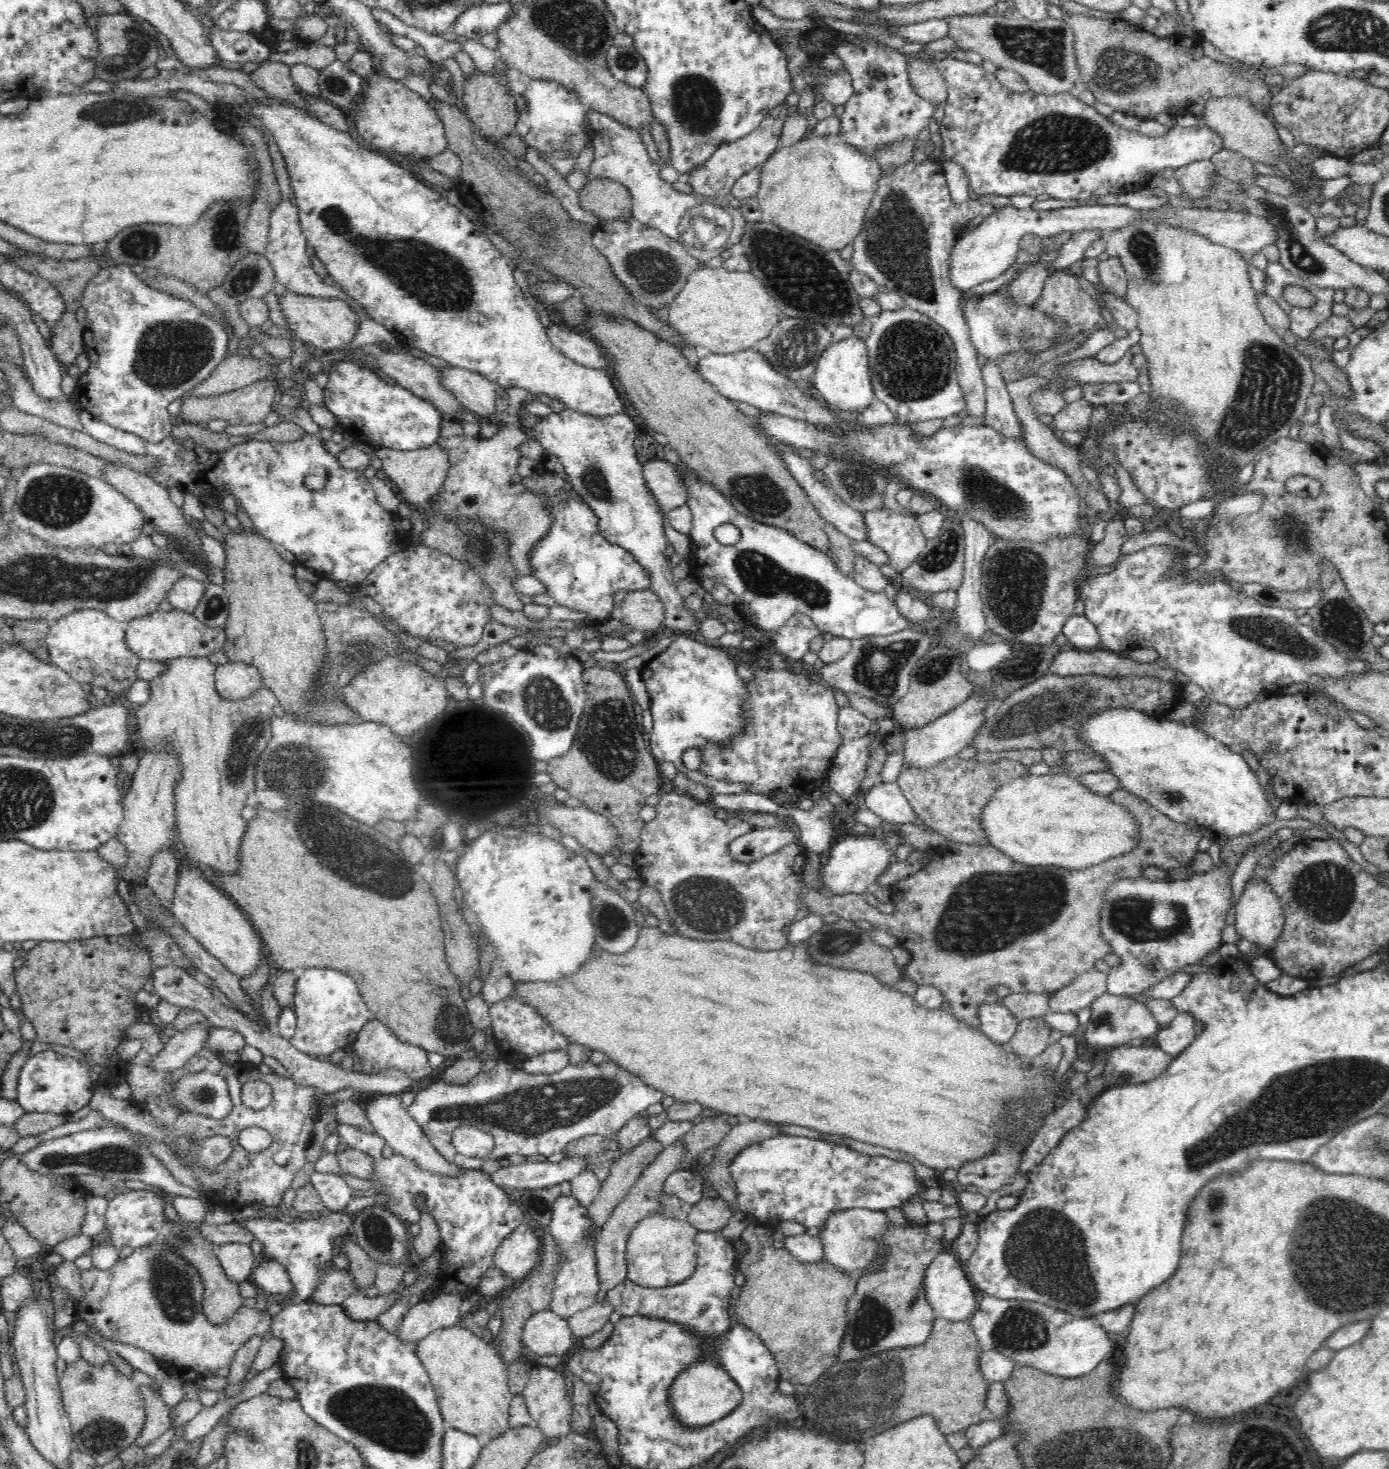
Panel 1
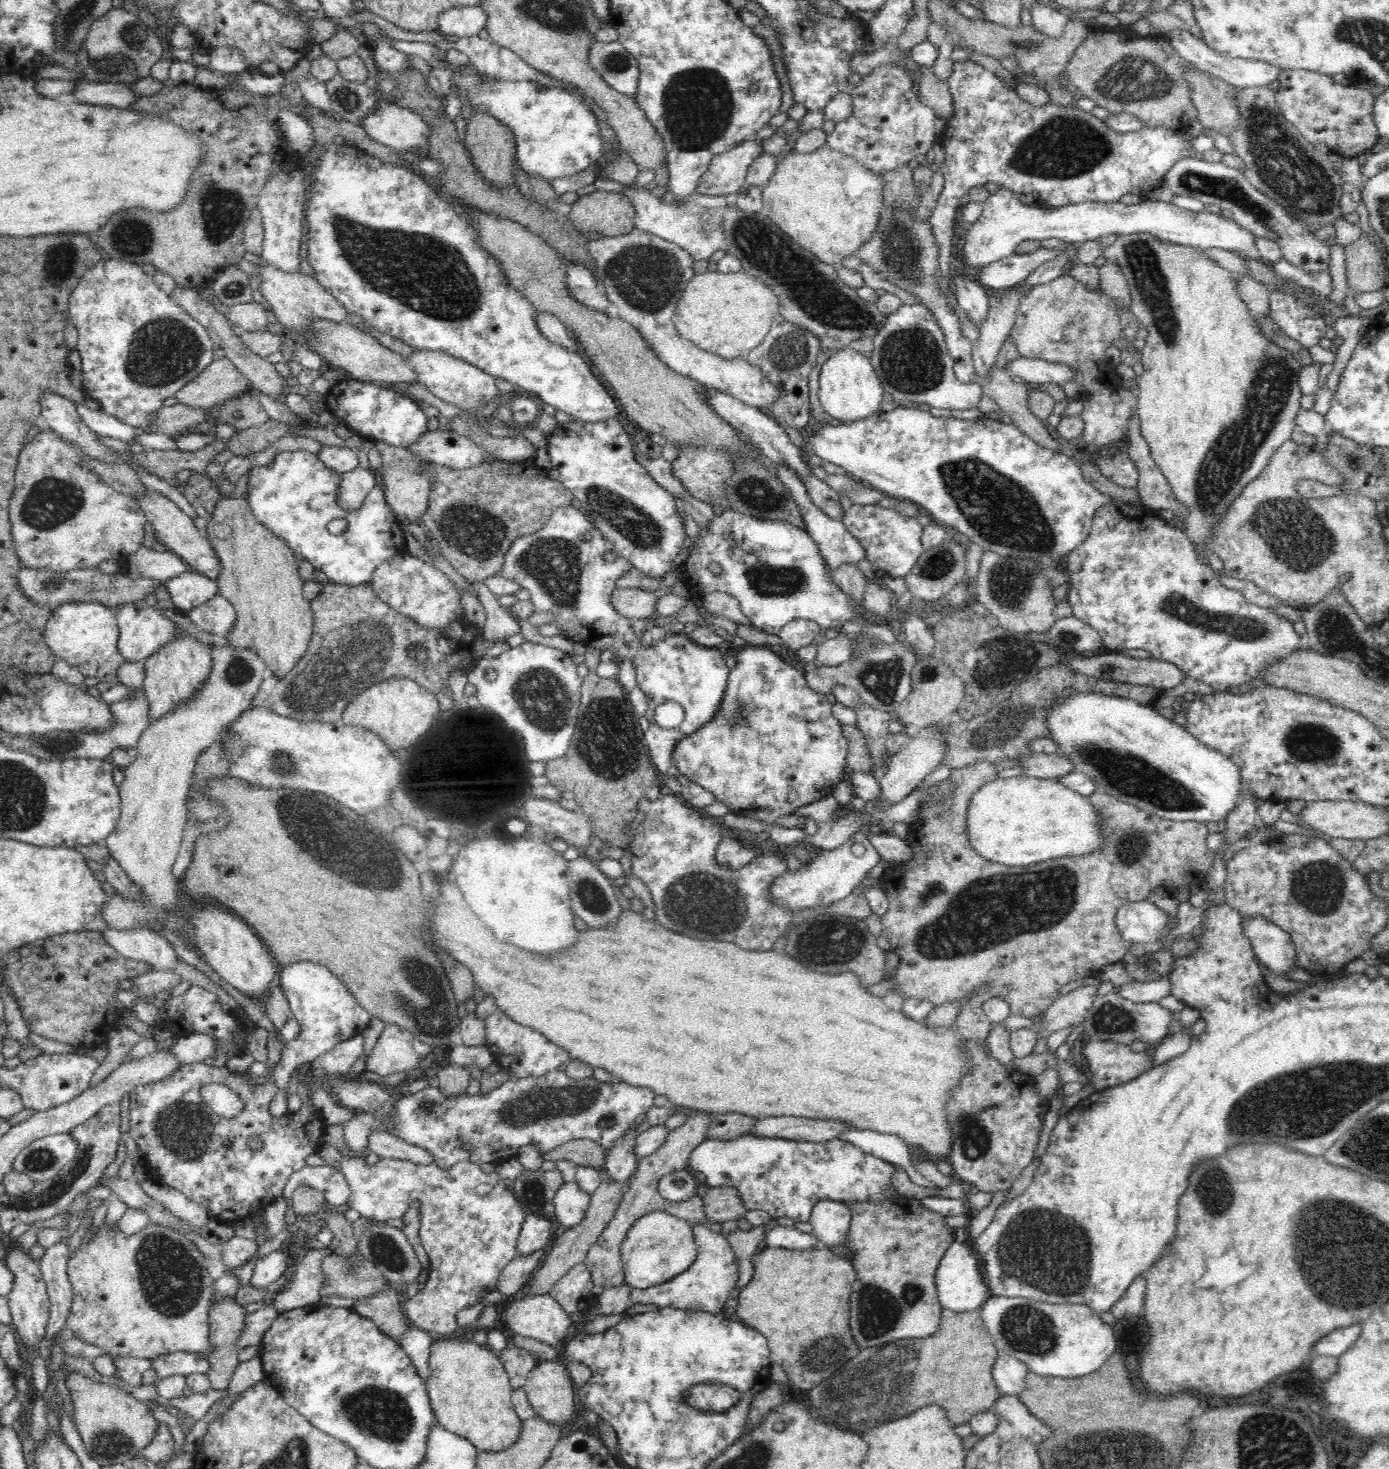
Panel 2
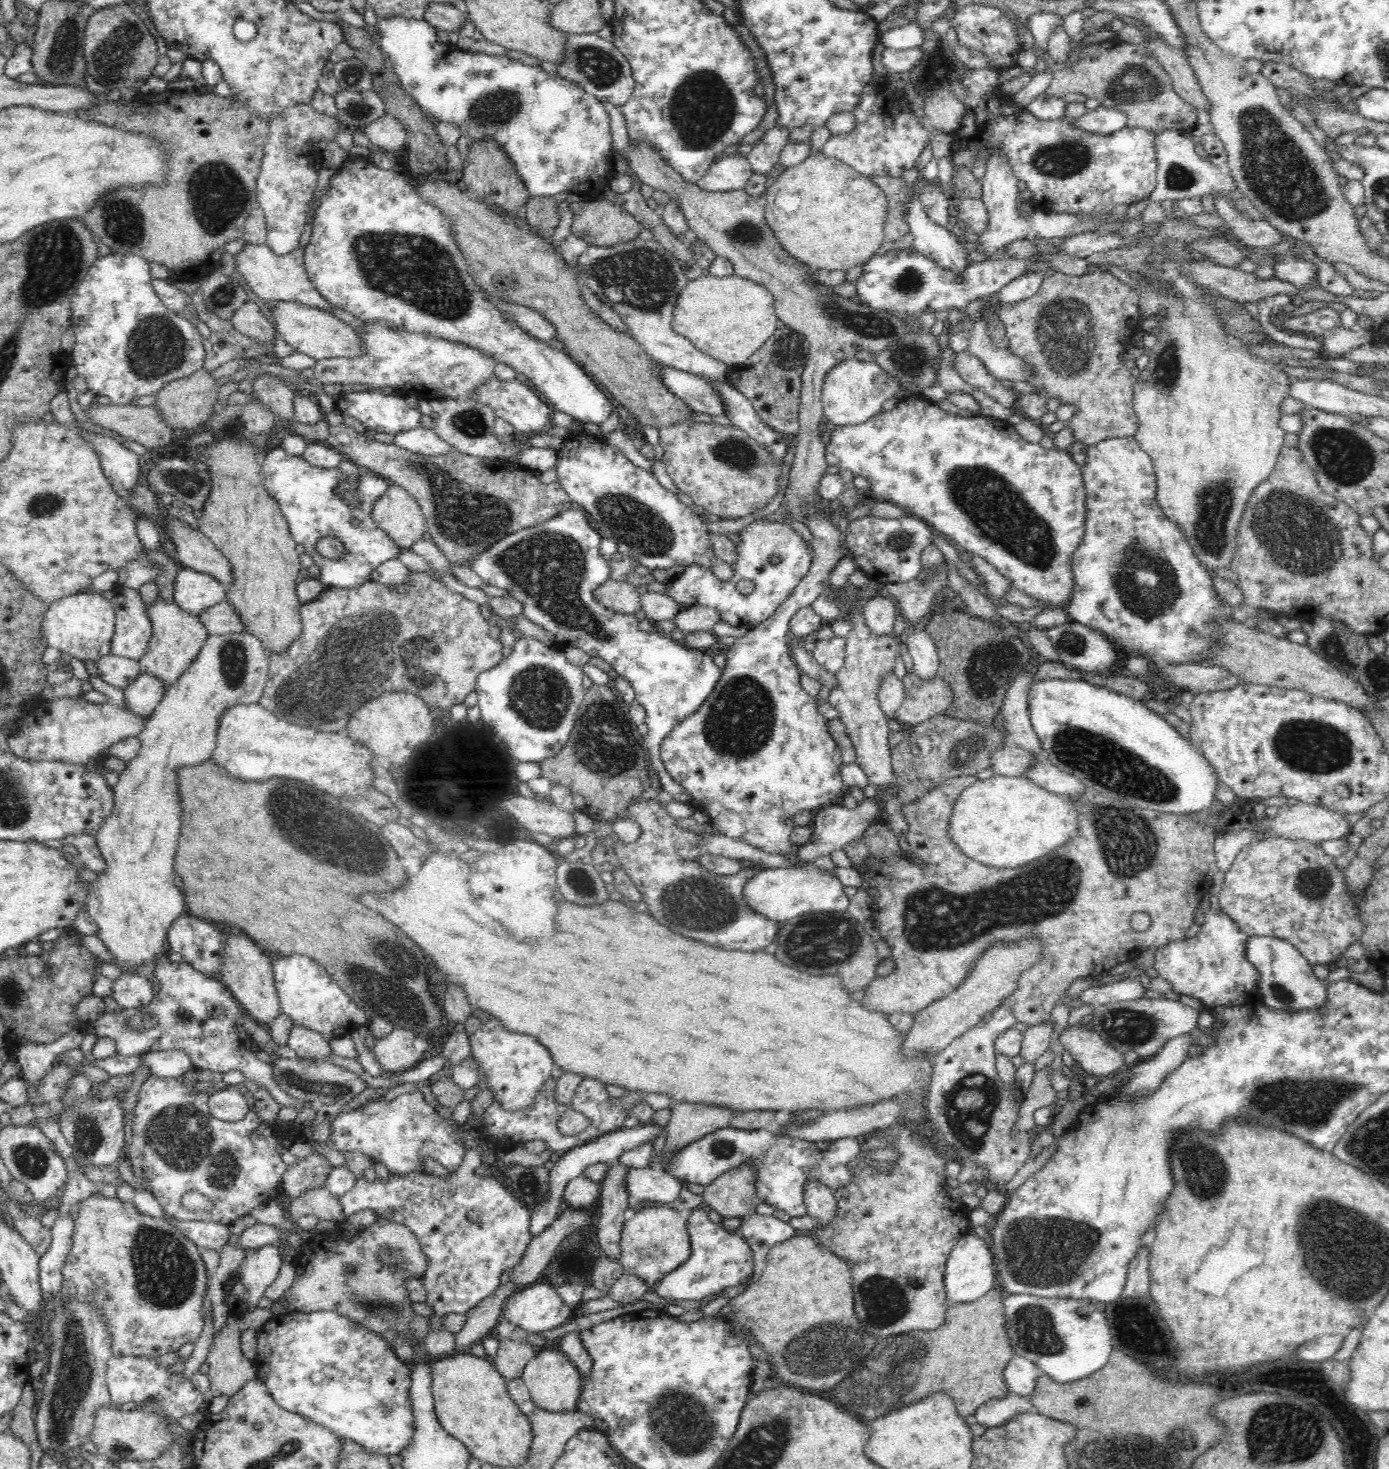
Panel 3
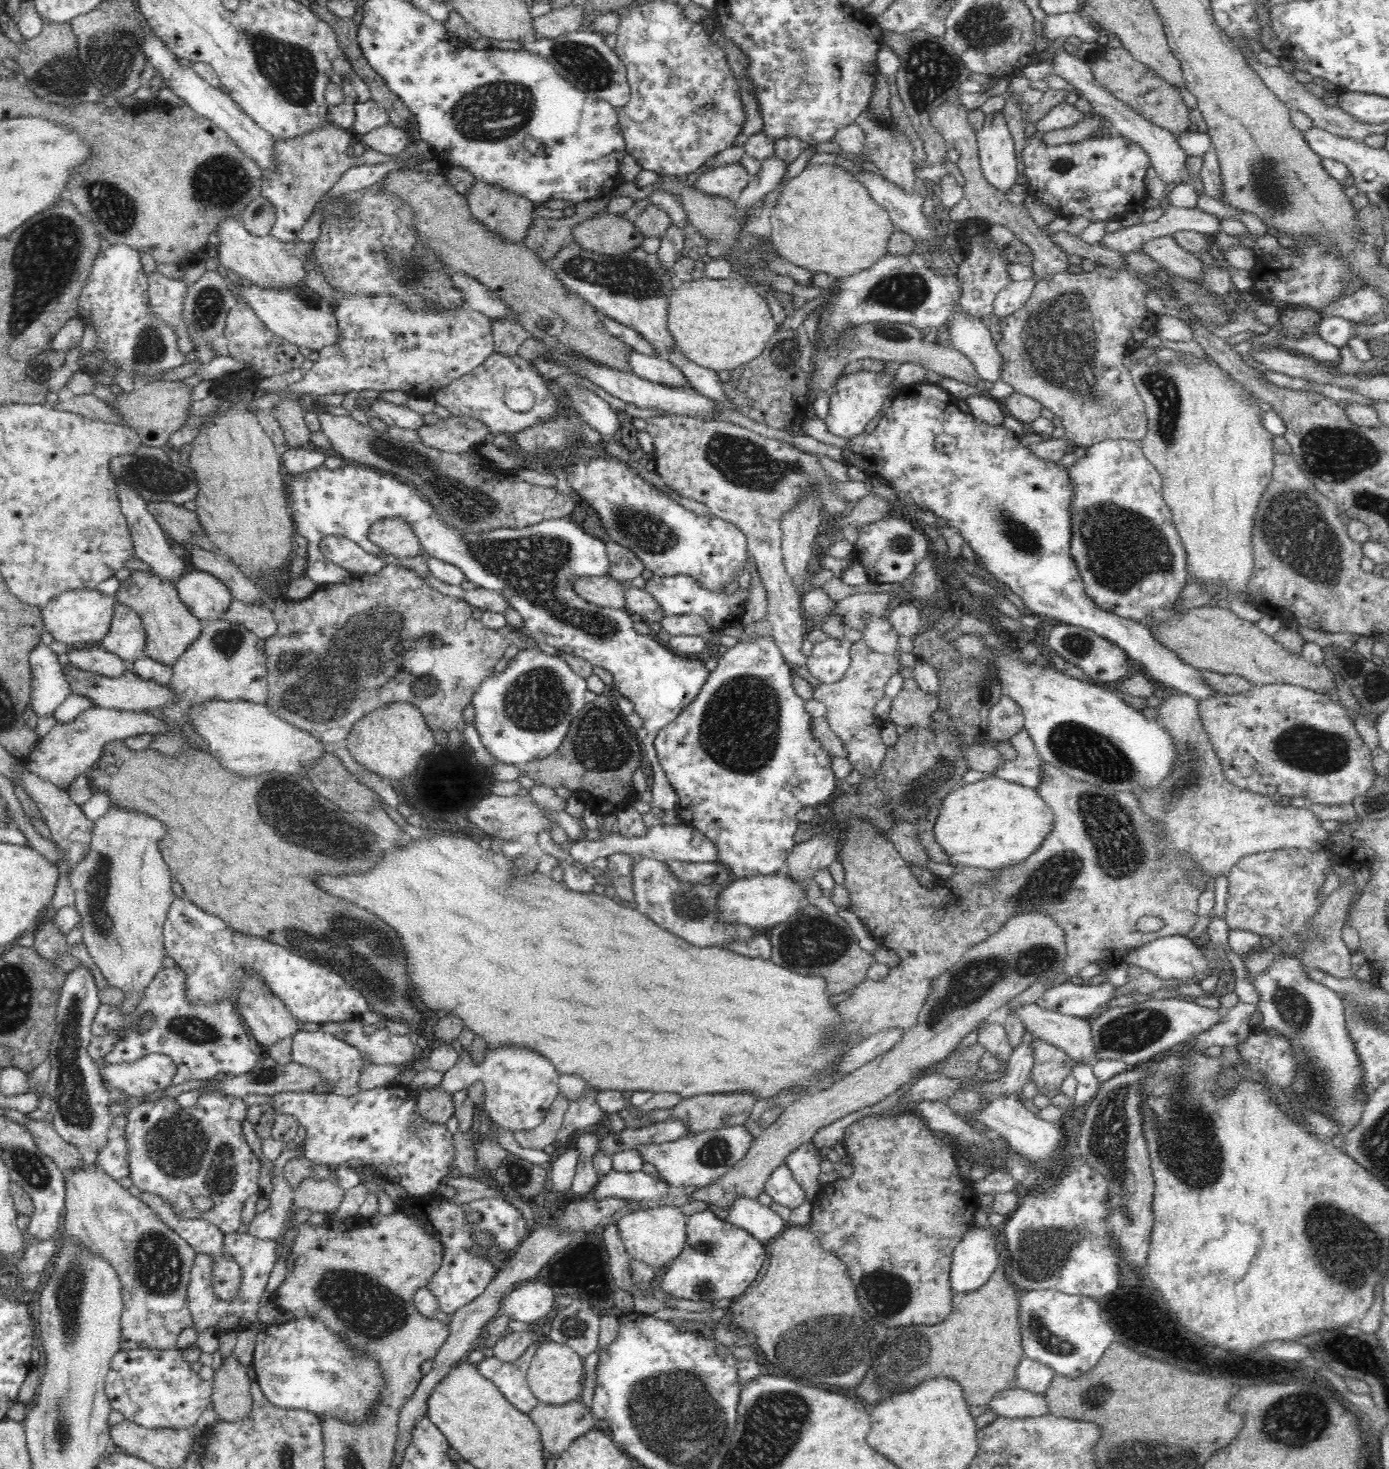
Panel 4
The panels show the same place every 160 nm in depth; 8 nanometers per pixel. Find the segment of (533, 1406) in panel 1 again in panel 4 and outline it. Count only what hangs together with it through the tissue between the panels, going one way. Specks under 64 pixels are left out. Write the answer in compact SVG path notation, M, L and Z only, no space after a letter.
M548 1341L539 1344L527 1372L527 1385L538 1403L562 1405L581 1398L585 1369L583 1359L569 1346Z

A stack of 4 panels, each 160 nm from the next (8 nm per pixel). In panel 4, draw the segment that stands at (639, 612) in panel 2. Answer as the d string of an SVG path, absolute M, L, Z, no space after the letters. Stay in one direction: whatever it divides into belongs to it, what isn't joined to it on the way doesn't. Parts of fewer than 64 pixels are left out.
M609 576L579 579L575 584L575 590L587 602L626 611L627 588Z

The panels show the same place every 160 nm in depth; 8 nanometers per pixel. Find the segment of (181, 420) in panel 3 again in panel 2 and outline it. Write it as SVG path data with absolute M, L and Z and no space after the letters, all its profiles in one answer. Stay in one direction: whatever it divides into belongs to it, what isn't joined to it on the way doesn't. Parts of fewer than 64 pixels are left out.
M224 356L209 364L200 376L179 390L176 399L180 403L207 409L249 390L249 380Z

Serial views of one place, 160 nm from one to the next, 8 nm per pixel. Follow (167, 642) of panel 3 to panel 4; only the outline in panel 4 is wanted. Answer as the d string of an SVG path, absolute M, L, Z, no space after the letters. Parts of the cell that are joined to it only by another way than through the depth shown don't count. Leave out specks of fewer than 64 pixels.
M133 571L133 578L121 582L116 599L130 607L141 617L147 639L145 655L167 667L174 666L186 654L190 644L202 634L204 623L190 613L189 608L178 597L175 585L150 571Z

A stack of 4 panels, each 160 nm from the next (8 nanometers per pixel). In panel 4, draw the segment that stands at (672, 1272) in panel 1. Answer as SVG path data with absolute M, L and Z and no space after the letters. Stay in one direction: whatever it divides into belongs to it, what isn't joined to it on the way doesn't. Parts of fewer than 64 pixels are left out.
M651 1205L648 1209L638 1209L626 1213L618 1221L618 1230L631 1259L651 1266L657 1272L663 1272L682 1254L687 1243L687 1219L680 1208Z

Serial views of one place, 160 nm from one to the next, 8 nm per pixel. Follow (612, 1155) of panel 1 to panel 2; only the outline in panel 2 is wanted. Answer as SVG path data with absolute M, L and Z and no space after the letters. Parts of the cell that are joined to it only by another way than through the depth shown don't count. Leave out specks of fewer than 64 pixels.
M575 1138L565 1142L550 1152L543 1154L544 1160L568 1160L577 1167L591 1167L598 1172L602 1178L607 1176L607 1154L609 1149L589 1138Z

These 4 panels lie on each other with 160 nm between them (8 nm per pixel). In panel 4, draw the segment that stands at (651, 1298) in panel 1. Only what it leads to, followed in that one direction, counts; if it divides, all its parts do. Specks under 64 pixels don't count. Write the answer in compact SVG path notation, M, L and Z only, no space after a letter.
M710 1209L696 1212L687 1219L686 1246L682 1254L663 1271L661 1287L673 1298L707 1302L722 1300L722 1298L734 1299L738 1295L742 1296L748 1287L759 1281L767 1263L767 1250L768 1248L756 1237L748 1234L747 1230L738 1228L729 1220L721 1219Z

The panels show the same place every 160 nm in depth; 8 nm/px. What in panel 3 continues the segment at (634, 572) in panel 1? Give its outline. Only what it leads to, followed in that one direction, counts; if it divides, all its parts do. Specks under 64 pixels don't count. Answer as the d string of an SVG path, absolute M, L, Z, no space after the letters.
M568 509L542 524L523 528L502 538L493 548L476 559L471 569L488 585L507 590L510 597L522 602L524 617L554 635L555 646L561 649L566 646L578 647L591 657L602 657L612 665L618 676L628 680L635 690L636 701L646 712L645 723L648 732L643 736L643 746L648 752L650 766L659 776L661 789L672 794L672 798L678 802L690 803L694 800L692 793L686 791L686 788L674 780L666 770L661 759L662 743L678 724L703 708L706 700L716 689L723 668L718 668L714 663L714 657L702 653L700 649L683 645L666 634L657 633L655 629L642 632L639 629L638 616L616 613L597 600L595 593L611 578L609 562L600 552L600 540L601 536L594 526L588 524L584 512Z

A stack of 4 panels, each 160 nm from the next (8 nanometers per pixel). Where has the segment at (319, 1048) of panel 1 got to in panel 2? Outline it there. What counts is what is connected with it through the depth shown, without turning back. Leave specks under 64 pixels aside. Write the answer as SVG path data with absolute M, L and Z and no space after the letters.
M300 961L279 968L275 980L284 987L293 1018L299 1022L300 1034L296 1036L296 1039L285 1042L280 1060L269 1068L264 1076L250 1078L247 1073L244 1076L253 1088L276 1083L277 1088L281 1091L288 1084L288 1080L291 1080L295 1069L299 1068L301 1064L312 1063L338 1044L362 1034L368 1028L371 1014L356 1000L342 979L338 979L328 968L322 968L314 962Z

